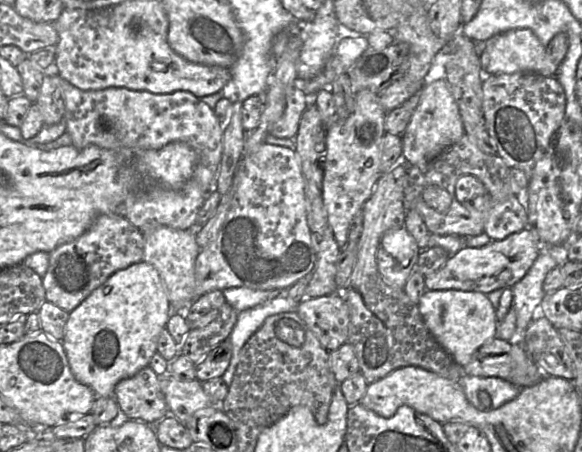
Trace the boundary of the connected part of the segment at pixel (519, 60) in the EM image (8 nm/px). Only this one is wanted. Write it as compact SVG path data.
M513 29L497 34L480 45L480 64L485 75L535 72L544 76L555 76L554 69L546 58L546 47L530 29Z

